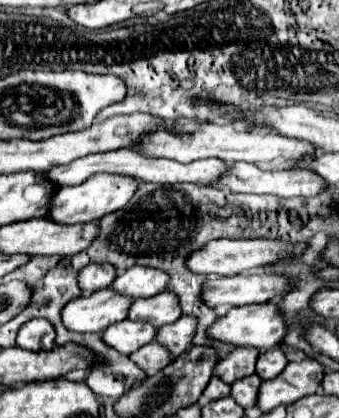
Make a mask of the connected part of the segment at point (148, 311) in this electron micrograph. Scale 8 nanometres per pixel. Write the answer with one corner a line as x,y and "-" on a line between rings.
164,290
150,298
136,298
128,310
128,320
140,320
148,322
154,328
160,328
164,324
172,324
182,316
178,298
172,296
172,292

